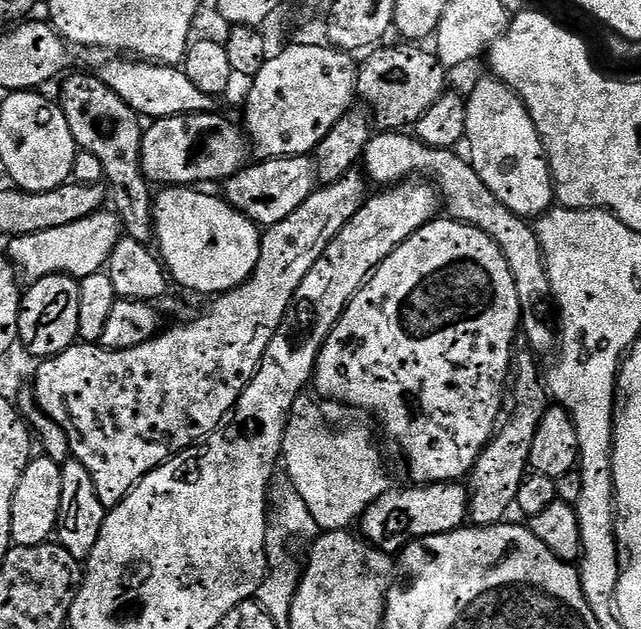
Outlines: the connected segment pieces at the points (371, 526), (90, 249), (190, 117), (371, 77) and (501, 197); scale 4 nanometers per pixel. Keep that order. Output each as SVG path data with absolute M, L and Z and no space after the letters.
M425 483L423 486L412 487L416 488L393 487L382 493L364 511L364 515L358 521L363 539L377 545L384 552L396 554L405 544L411 544L414 540L421 540L443 532L453 532L455 528L465 527L469 519L468 490L463 483Z
M101 210L78 222L70 222L70 226L54 226L54 230L11 237L7 241L6 255L13 269L28 282L58 275L83 278L101 271L107 265L110 254L120 239L120 219L111 210Z
M195 112L151 121L140 137L140 165L149 185L212 186L208 184L229 180L245 167L250 160L250 141L239 123L231 124L220 115Z
M404 42L399 46L401 48L380 46L369 51L363 57L364 64L362 60L356 73L356 95L361 101L364 99L368 103L367 111L375 127L380 130L404 130L407 129L407 124L408 127L415 126L422 118L422 114L426 114L426 110L430 110L430 106L434 106L434 102L438 102L438 98L446 91L446 85L444 85L446 69L436 57L435 51L428 49L427 52L424 46L417 46L412 42Z
M487 79L478 81L466 96L466 156L478 178L486 182L486 190L490 190L506 210L532 222L554 204L548 155L534 126L534 118L530 118L520 95L501 80Z

